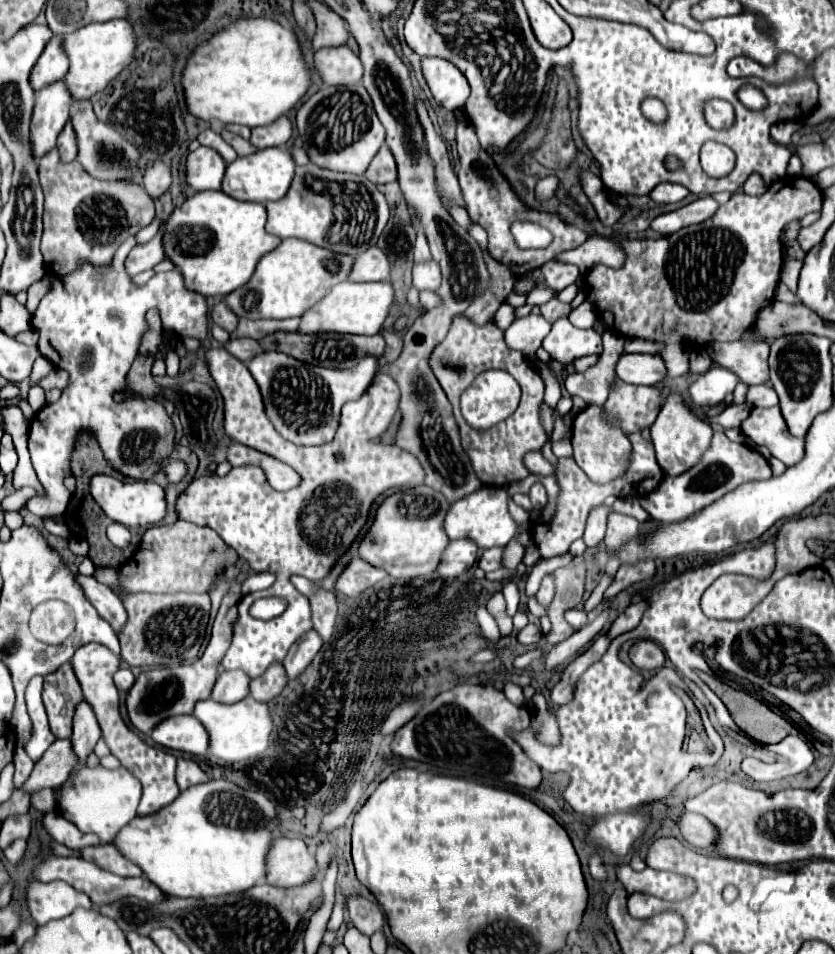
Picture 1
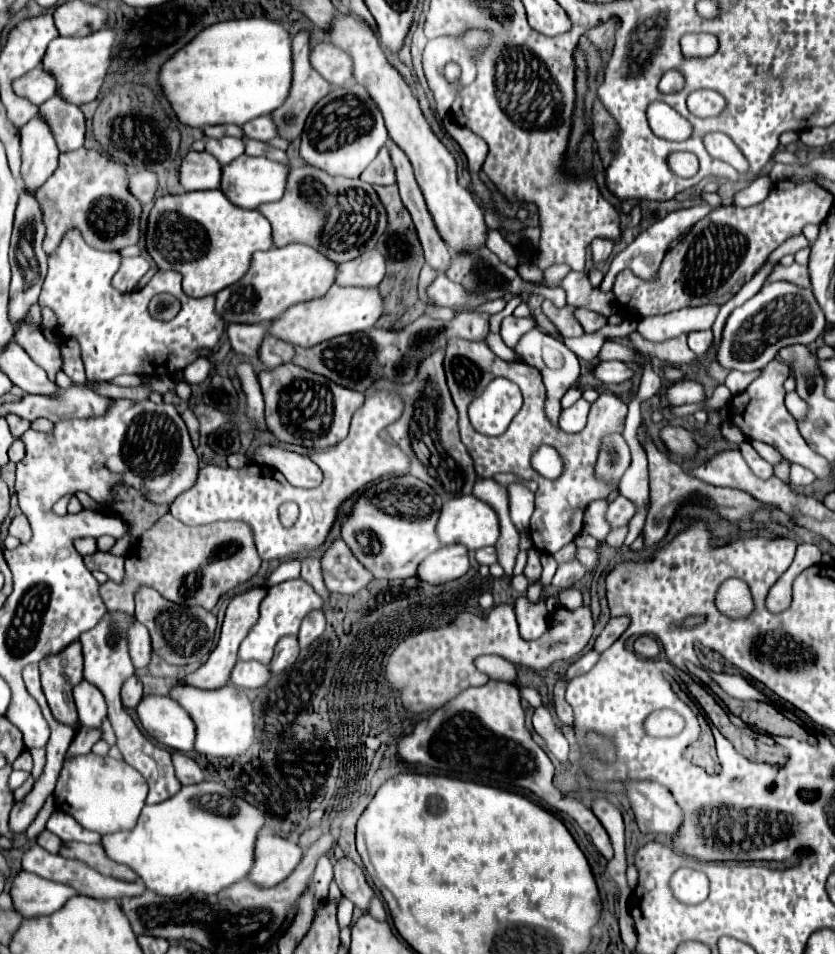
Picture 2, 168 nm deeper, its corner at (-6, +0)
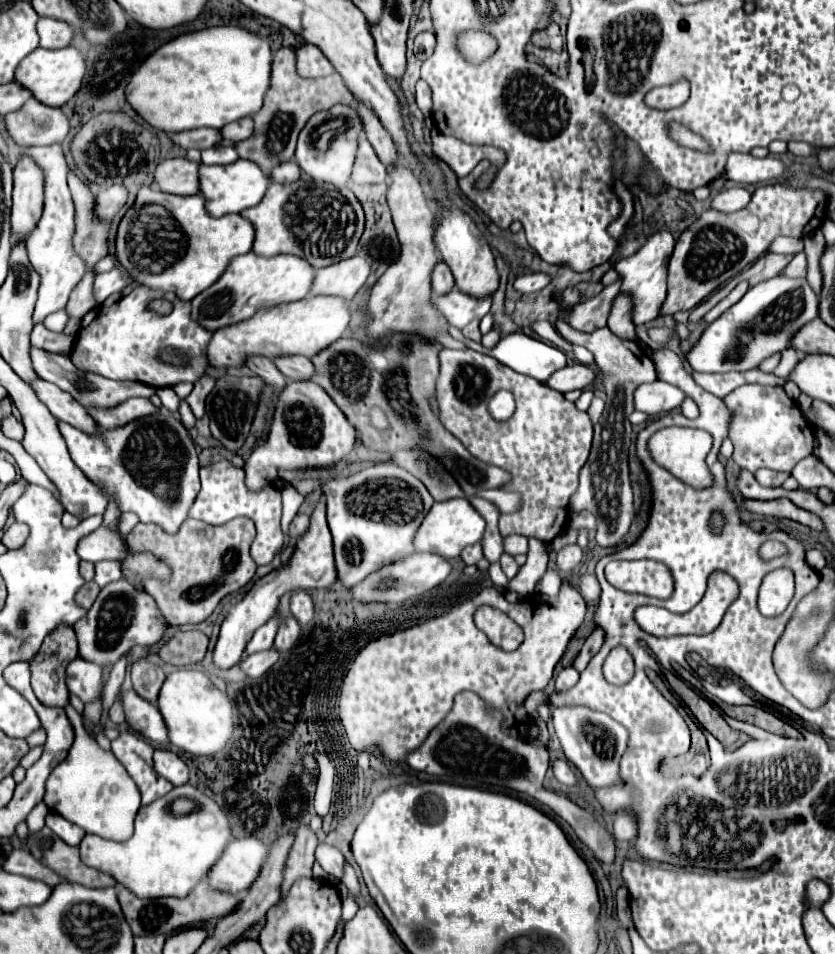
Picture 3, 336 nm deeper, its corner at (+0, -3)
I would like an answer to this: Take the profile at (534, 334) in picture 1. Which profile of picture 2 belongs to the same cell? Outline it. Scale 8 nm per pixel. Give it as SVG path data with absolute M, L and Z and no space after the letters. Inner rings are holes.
M508 316L502 320L502 326L500 326L500 336L504 340L504 344L508 348L514 348L516 342L520 340L522 334L526 334L528 330L536 328L536 322L530 320L530 318L516 318L516 316Z

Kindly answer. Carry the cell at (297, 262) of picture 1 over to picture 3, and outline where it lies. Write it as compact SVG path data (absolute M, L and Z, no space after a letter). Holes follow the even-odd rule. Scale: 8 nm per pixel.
M254 251L234 257L216 285L192 299L192 319L208 331L216 331L250 319L256 311L308 297L314 283L314 267L296 255L260 257Z

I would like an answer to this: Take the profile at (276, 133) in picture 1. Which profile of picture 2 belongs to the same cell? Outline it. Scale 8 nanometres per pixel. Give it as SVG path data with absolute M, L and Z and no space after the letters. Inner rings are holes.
M260 116L260 118L254 118L254 120L246 122L242 126L242 132L244 132L244 136L254 138L254 140L262 140L262 142L268 142L270 138L278 136L276 126L274 126L270 116Z

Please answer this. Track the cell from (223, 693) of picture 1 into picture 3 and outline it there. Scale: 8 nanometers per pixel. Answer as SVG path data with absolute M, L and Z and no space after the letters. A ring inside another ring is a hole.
M270 649L268 653L256 653L256 655L248 655L246 659L240 661L240 669L244 671L244 675L252 677L252 679L258 679L262 677L276 661L278 661L278 653L276 649Z

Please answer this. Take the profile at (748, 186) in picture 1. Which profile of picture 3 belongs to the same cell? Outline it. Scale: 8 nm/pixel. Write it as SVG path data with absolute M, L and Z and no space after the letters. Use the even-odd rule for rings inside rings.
M732 187L732 189L722 189L720 193L714 195L712 209L722 213L734 213L744 209L748 203L750 203L750 191L746 187Z

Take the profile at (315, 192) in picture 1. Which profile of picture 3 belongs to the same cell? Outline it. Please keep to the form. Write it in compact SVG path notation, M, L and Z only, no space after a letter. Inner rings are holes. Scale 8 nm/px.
M298 179L294 183L270 183L268 195L250 209L240 213L252 221L256 241L252 251L264 257L292 253L308 259L314 269L334 265L356 253L364 233L364 209L350 189L340 189L330 183Z

